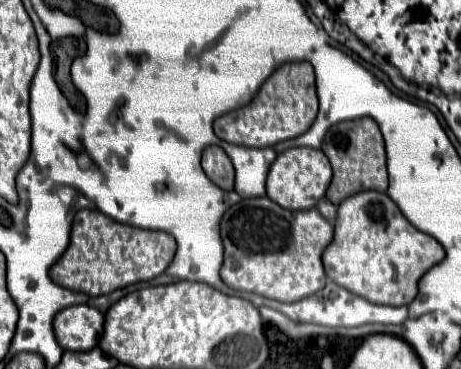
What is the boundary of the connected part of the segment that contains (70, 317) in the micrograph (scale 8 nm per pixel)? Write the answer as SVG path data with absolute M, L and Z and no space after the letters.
M73 305L61 309L53 317L57 343L67 351L87 351L99 341L103 329L103 313L89 305Z

